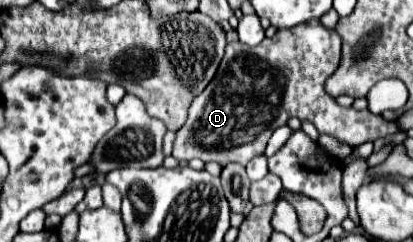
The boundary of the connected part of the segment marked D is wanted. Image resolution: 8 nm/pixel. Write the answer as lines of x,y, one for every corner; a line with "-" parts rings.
317,18
309,24
299,24
289,30
277,30
273,38
265,38
259,46
249,48
241,42
231,42
225,50
225,56
219,64
215,78
209,86
191,102
189,118
183,128
177,130
177,138
173,142
173,156
179,162
189,162
199,158
203,162
217,162
227,166
231,162
247,164
255,156
265,152
265,146
275,128
287,124
289,118
299,118
301,122
311,122
319,130
319,134
333,136
339,142
349,146
361,146
363,142
373,142
381,136
397,132
395,122
387,122
383,116
375,116
369,110
343,108
331,98
323,84
337,70
341,58
341,36
335,30
327,30

